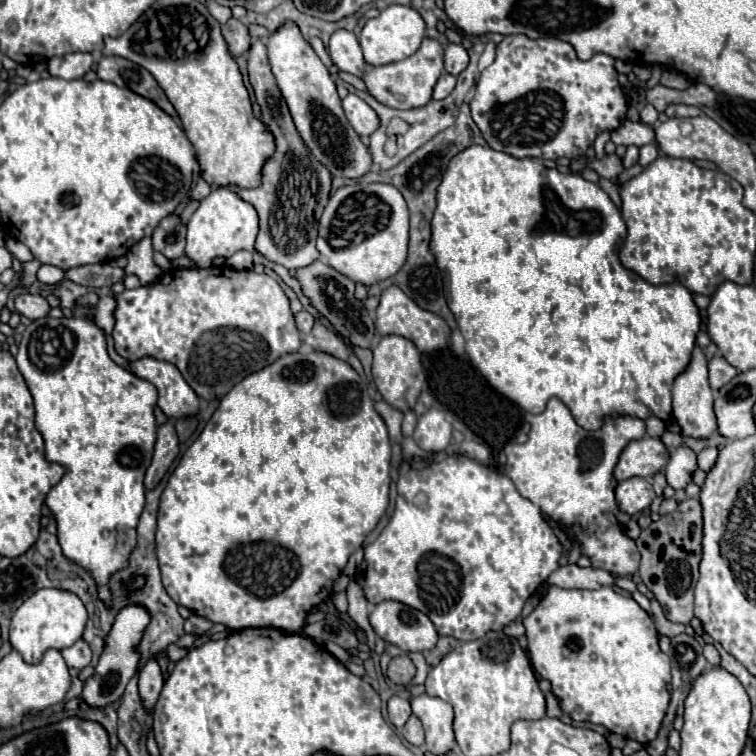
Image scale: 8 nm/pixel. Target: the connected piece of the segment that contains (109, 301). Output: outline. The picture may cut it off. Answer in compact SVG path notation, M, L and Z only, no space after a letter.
M105 296L97 304L97 314L95 314L95 324L109 336L113 332L113 298Z

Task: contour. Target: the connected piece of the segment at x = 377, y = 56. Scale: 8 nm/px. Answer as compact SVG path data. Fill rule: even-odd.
M391 4L385 10L379 12L379 16L369 18L359 34L359 44L363 50L363 58L371 66L383 66L389 62L399 62L401 58L407 58L421 46L421 38L425 38L425 22L419 16L419 12L411 6Z

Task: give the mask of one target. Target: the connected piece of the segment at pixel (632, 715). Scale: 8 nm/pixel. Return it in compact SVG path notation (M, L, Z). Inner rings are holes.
M549 586L547 594L541 598L537 608L529 616L521 618L521 622L525 626L525 636L527 636L527 642L529 642L529 652L531 652L533 666L535 666L539 678L545 678L545 680L551 682L551 692L557 696L559 706L561 706L561 710L565 714L569 714L577 722L601 724L609 732L621 734L625 738L633 738L633 740L637 740L641 744L647 744L657 736L657 732L661 728L661 720L663 720L665 710L669 706L667 684L671 682L671 664L669 664L669 656L665 652L661 652L661 648L659 648L659 632L657 632L653 620L649 618L649 614L629 594L619 594L611 586L601 586L597 590L577 590L577 588L565 590L565 588L559 588L559 586Z

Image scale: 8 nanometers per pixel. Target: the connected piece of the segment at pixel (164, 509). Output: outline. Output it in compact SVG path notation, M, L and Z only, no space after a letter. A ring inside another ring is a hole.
M295 352L281 356L277 362L265 366L259 372L249 374L237 386L233 386L229 394L223 396L219 408L205 424L199 438L181 456L161 494L155 550L167 594L177 604L189 608L193 614L203 616L215 624L225 624L229 630L279 628L283 632L301 632L309 610L331 596L333 584L341 576L349 556L363 544L365 536L377 526L377 522L385 514L389 504L390 468L391 440L387 434L387 426L383 418L375 412L367 386L347 362L325 352Z

